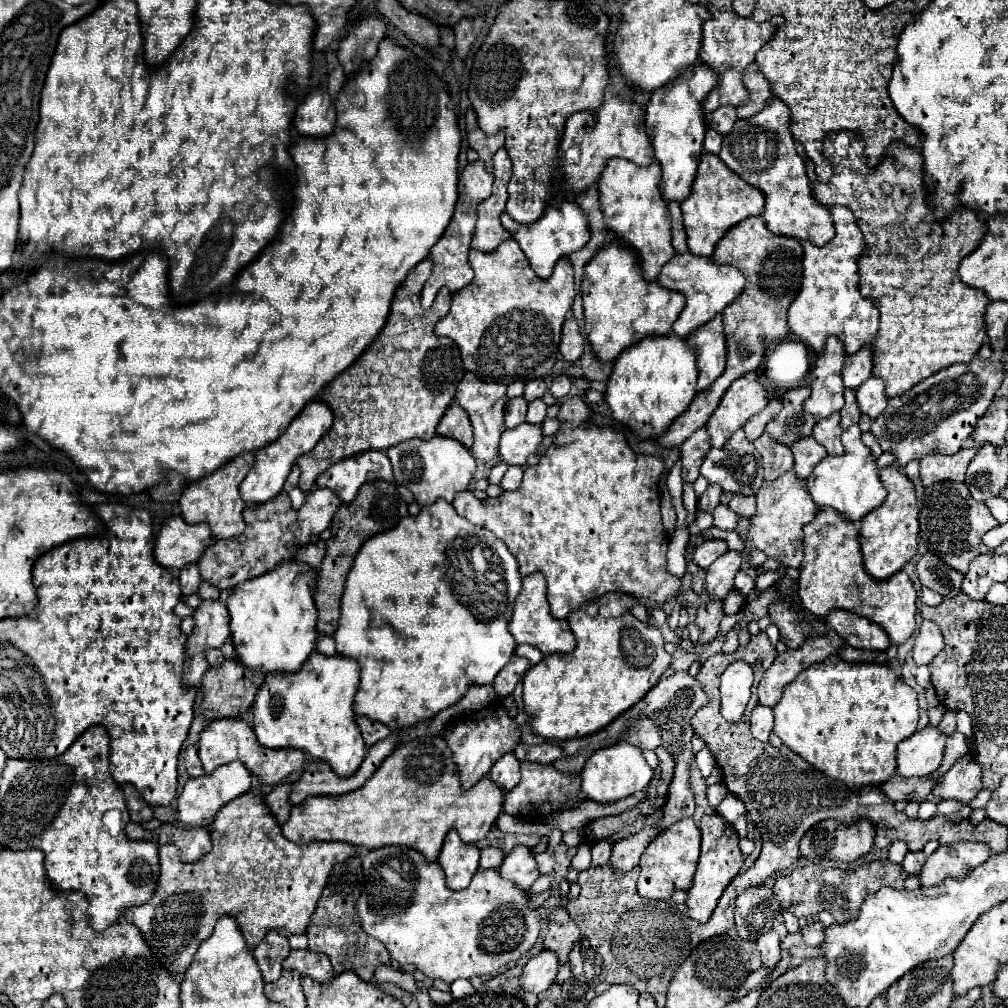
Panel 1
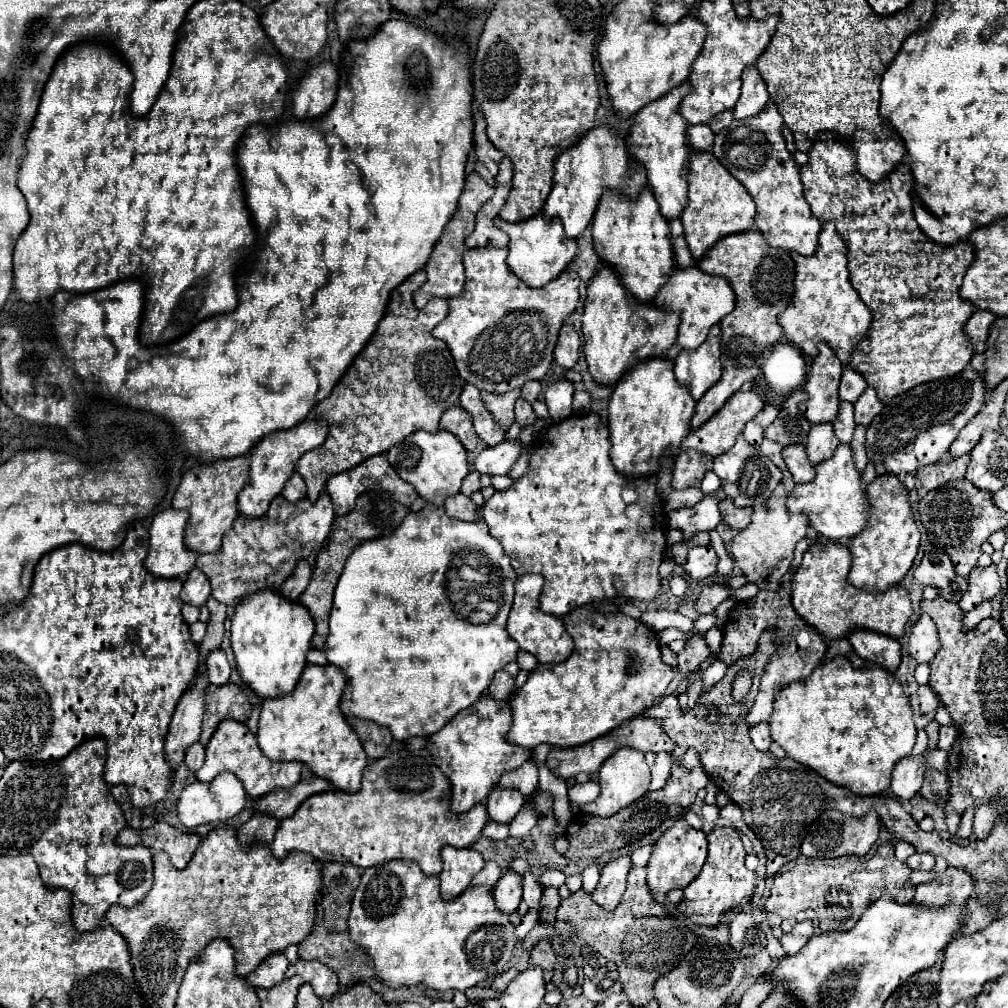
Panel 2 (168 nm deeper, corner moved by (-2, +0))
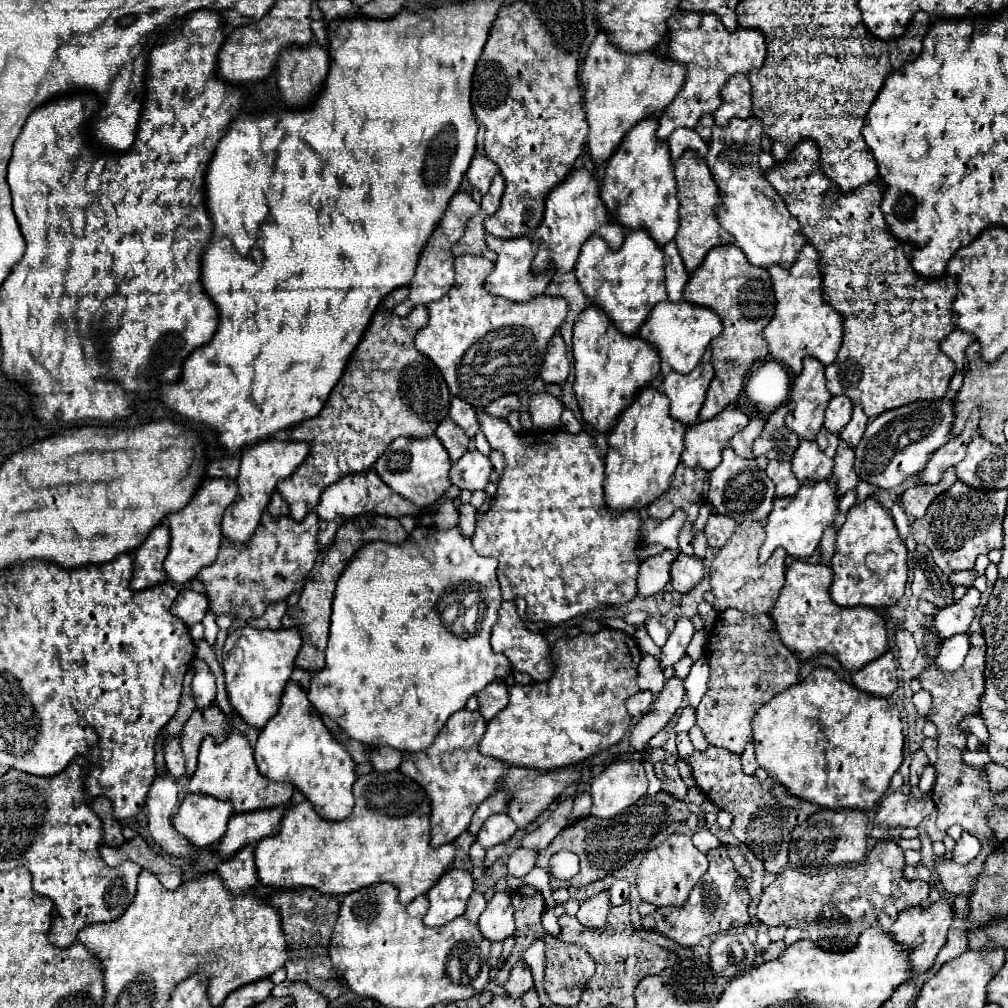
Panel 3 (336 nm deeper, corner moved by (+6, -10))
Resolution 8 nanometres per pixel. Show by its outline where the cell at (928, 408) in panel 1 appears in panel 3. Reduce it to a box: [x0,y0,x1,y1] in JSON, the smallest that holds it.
[855,400,955,488]

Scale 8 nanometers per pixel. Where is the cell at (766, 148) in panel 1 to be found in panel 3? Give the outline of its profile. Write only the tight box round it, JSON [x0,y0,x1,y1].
[705,118,807,268]

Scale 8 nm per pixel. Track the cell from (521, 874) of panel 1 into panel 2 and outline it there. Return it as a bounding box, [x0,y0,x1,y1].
[493,870,523,912]

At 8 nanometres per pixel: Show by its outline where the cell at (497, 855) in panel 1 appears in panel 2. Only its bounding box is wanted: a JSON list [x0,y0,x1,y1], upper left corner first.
[471,860,503,888]

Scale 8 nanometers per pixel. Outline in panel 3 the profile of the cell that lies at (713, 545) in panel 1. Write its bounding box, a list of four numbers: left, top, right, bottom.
[671,552,705,592]

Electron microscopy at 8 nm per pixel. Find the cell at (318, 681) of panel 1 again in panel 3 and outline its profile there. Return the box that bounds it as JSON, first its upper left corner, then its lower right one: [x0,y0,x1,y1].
[255,684,355,822]

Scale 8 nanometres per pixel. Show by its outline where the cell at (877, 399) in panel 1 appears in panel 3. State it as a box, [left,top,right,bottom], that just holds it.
[841,406,869,448]

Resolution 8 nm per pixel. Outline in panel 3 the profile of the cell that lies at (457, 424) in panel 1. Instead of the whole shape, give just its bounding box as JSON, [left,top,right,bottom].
[435,418,469,462]

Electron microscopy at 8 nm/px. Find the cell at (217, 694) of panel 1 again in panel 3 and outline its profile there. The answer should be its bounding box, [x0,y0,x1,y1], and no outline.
[181,706,229,778]

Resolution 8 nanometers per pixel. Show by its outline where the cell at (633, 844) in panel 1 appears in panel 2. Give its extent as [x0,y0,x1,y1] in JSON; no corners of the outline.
[593,854,631,908]

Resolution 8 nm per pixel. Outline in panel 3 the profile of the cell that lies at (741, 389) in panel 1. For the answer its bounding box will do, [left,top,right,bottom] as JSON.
[683,408,749,472]

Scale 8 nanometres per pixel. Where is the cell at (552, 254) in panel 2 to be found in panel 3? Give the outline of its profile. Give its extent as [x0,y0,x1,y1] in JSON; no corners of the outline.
[485,234,553,302]

